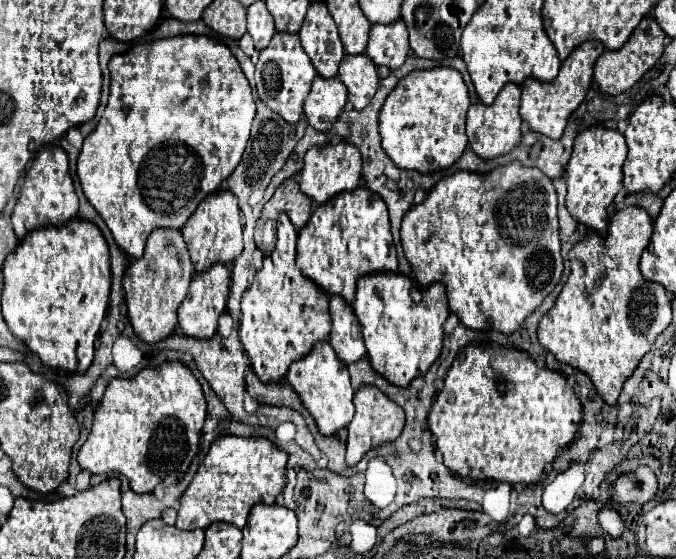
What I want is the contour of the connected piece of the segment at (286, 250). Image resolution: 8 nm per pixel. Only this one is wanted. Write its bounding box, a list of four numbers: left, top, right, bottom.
[239,214,331,382]

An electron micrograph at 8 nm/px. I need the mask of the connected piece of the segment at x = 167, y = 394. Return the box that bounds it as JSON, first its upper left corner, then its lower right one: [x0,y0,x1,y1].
[77,362,205,494]

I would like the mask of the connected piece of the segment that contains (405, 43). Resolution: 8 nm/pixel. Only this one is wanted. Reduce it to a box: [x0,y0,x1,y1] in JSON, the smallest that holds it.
[365,20,409,70]

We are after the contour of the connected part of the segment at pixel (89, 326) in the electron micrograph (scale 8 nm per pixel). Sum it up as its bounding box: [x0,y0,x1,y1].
[3,218,111,372]

